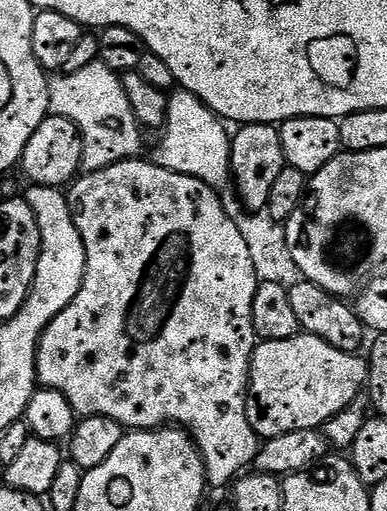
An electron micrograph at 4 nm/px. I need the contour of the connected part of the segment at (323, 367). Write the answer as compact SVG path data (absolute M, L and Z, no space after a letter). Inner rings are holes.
M299 334L292 338L284 338L283 340L263 340L255 347L254 357L250 359L250 391L246 394L246 413L248 414L248 422L252 426L252 430L255 434L266 440L276 438L280 434L292 434L292 430L308 430L309 428L321 429L322 424L328 422L328 418L340 414L340 410L344 410L344 406L348 406L358 396L363 395L367 384L368 364L361 355L353 352L345 352L344 350L336 350L332 346L328 346L328 342L324 342L315 336L307 336L305 334Z

